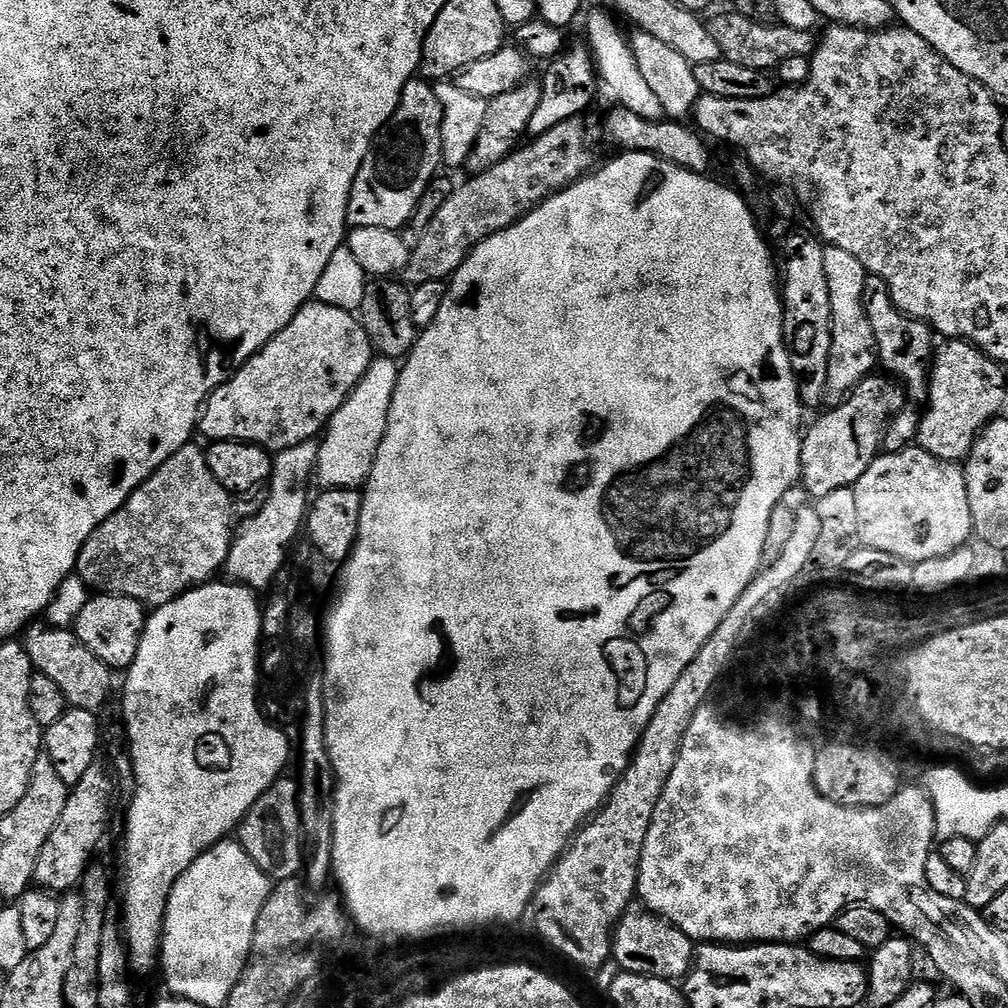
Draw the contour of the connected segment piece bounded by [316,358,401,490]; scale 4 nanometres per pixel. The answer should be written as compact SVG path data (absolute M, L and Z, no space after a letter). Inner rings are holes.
M387 358L373 359L370 370L354 386L354 390L342 402L339 410L332 415L332 421L322 433L319 441L320 453L316 463L316 476L320 488L355 488L368 483L368 475L372 472L374 458L378 454L378 446L386 434L386 422L390 414L390 402L394 398L394 390L398 386L401 365Z

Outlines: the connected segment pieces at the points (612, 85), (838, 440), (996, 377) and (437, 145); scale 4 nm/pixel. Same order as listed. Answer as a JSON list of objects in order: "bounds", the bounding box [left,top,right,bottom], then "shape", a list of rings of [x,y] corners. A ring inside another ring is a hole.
[{"bounds":[586,11,665,119],"shape":[[[611,11],[608,12],[592,12],[588,16],[588,41],[586,44],[591,51],[592,59],[596,62],[599,83],[603,87],[604,84],[608,87],[609,94],[616,99],[613,101],[619,107],[634,110],[634,114],[638,114],[641,118],[665,119],[662,102],[658,102],[654,90],[650,90],[646,78],[642,78],[642,70],[638,70],[638,62],[632,53],[631,43],[626,36],[620,33],[620,28],[616,25],[617,17]]]},{"bounds":[800,375,906,498],"shape":[[[887,375],[867,376],[839,404],[829,407],[825,416],[818,417],[809,432],[807,429],[803,433],[800,442],[800,480],[802,488],[804,484],[812,498],[831,494],[834,490],[851,488],[858,482],[858,478],[862,478],[862,474],[866,474],[876,457],[881,455],[888,421],[906,399],[899,387],[901,385]]]},{"bounds":[915,339,1004,462],"shape":[[[945,339],[944,345],[935,349],[930,375],[926,381],[928,388],[928,404],[923,409],[920,417],[920,425],[916,431],[915,443],[922,451],[928,452],[939,460],[953,462],[967,461],[970,450],[976,439],[980,437],[980,431],[1001,415],[1000,407],[1004,404],[1004,372],[997,361],[990,359],[980,348],[965,340]]]},{"bounds":[348,78,443,232],"shape":[[[414,78],[404,87],[396,113],[376,136],[354,178],[348,199],[348,222],[352,228],[378,226],[394,232],[407,224],[426,186],[441,171],[443,117],[440,99],[429,81]]]}]

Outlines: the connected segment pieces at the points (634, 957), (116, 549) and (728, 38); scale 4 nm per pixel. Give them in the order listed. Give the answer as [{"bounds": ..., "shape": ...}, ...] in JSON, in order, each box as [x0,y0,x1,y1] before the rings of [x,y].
[{"bounds":[612,906,694,982],"shape":[[[629,906],[623,918],[616,923],[616,930],[612,934],[612,960],[620,972],[680,982],[692,969],[693,959],[694,941],[655,912],[640,906]]]},{"bounds":[76,443,234,610],"shape":[[[190,443],[162,462],[156,473],[142,482],[127,502],[113,516],[106,518],[94,534],[90,534],[76,563],[76,572],[88,583],[89,589],[109,596],[134,598],[139,604],[155,610],[177,600],[183,592],[209,583],[215,577],[212,575],[223,569],[234,539],[233,497],[221,486],[218,478],[210,474],[205,449],[199,448],[198,444]]]},{"bounds":[710,10,818,72],"shape":[[[735,10],[718,13],[712,22],[710,20],[710,31],[723,59],[738,62],[738,66],[750,66],[750,70],[759,72],[779,69],[780,64],[786,62],[786,58],[811,57],[812,53],[816,51],[818,43],[815,31],[794,30],[779,22],[763,24],[746,18]]]}]

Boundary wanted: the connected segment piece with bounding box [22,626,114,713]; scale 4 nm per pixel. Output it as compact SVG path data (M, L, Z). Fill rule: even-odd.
M51 626L44 627L45 629L36 627L29 627L22 640L32 659L33 669L53 680L62 689L62 694L66 694L71 707L99 713L100 708L106 707L112 696L113 669L90 654L90 650L86 650L86 646L76 637L75 631Z

